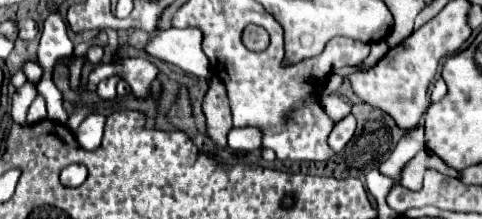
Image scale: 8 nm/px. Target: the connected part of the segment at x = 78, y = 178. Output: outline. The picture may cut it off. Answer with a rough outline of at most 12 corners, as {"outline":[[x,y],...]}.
{"outline":[[70,164],[60,172],[62,186],[76,188],[88,172],[82,164]]}

